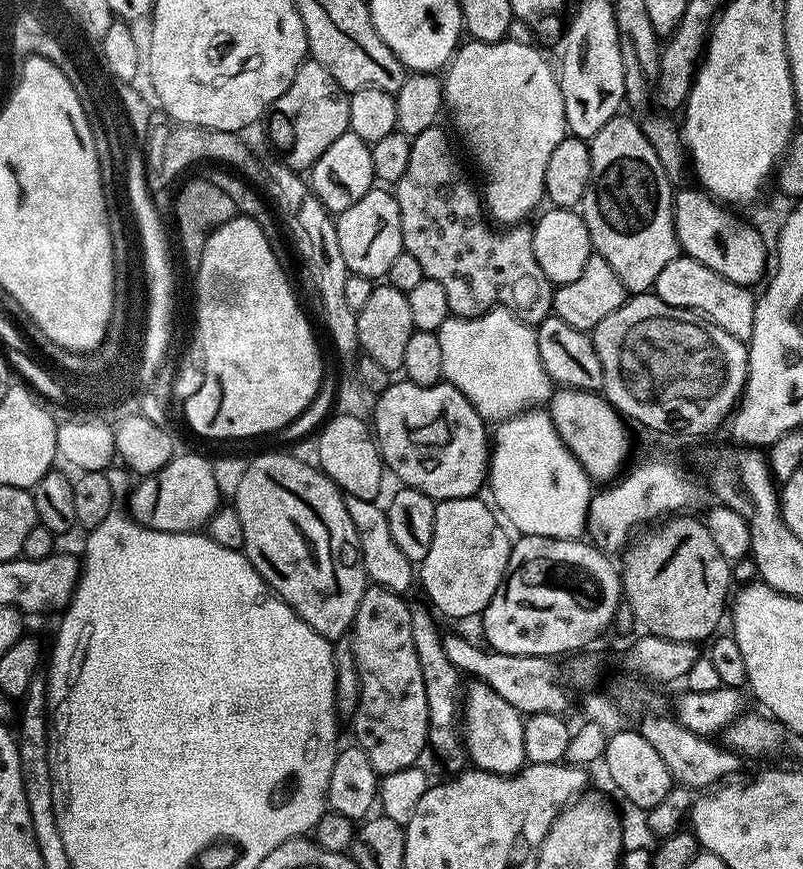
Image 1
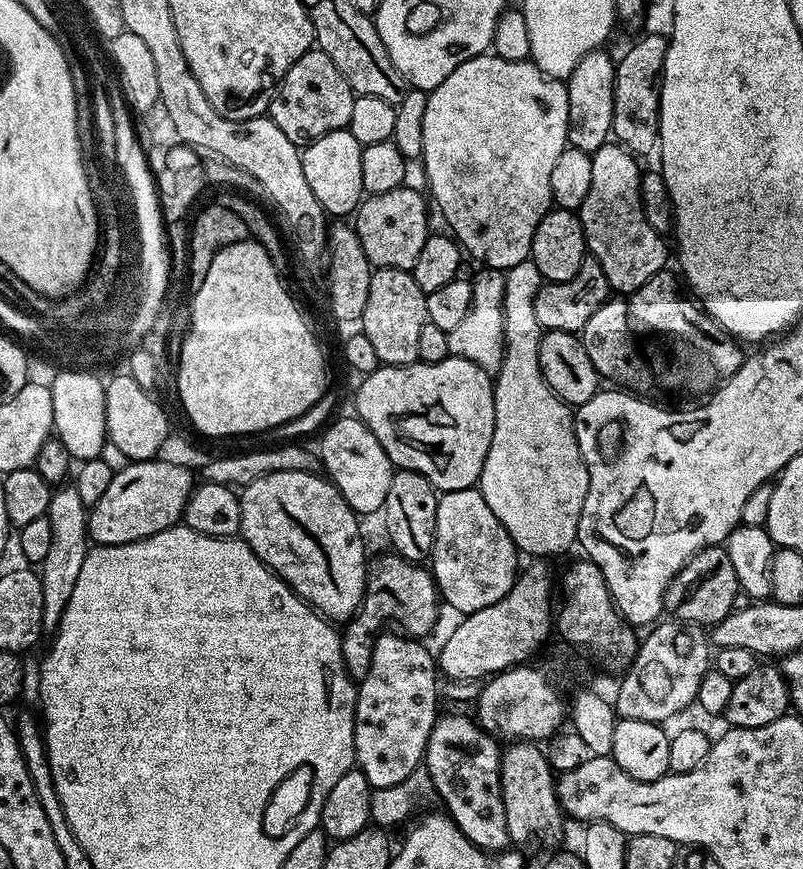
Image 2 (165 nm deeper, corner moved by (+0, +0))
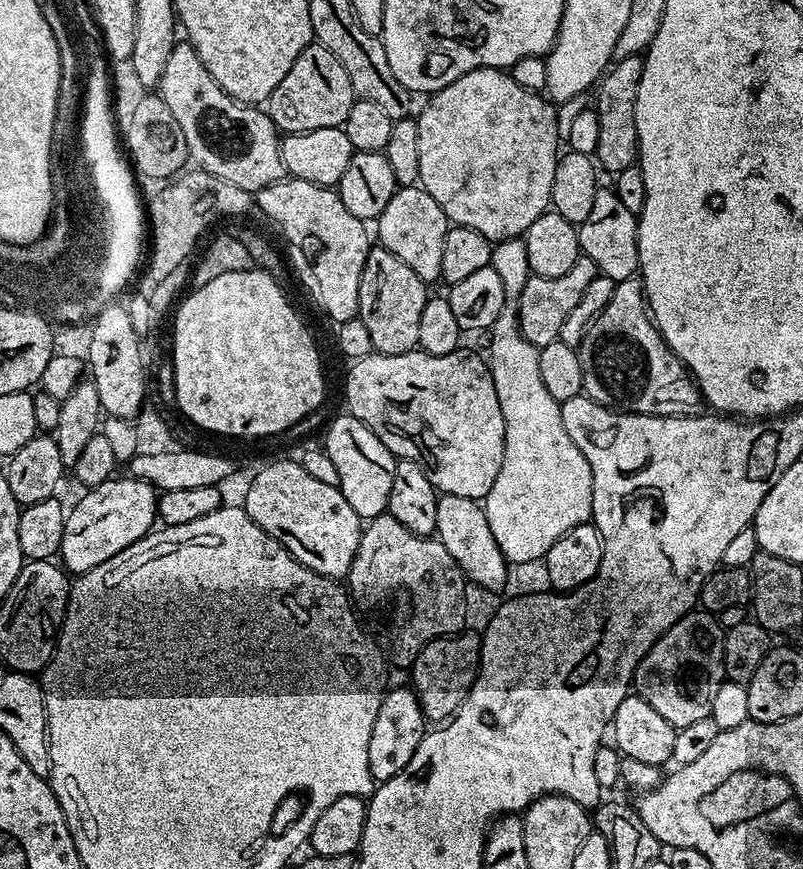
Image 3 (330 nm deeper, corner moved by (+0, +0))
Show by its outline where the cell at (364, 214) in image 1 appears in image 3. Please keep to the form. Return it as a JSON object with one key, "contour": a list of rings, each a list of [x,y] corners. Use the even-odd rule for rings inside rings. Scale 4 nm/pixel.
{"contour":[[[419,186],[397,187],[394,198],[382,210],[380,219],[375,221],[374,236],[379,247],[390,250],[397,258],[402,258],[418,278],[426,282],[440,280],[442,274],[442,242],[446,242],[446,234],[450,227],[447,214],[430,198],[430,194]]]}

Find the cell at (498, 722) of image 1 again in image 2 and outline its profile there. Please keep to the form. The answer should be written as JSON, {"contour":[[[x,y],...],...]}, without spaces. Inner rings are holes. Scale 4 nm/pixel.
{"contour":[[[517,739],[500,754],[500,781],[502,802],[506,806],[508,838],[513,845],[541,840],[552,844],[560,836],[566,817],[556,797],[557,777],[554,775],[545,749],[539,743]]]}

